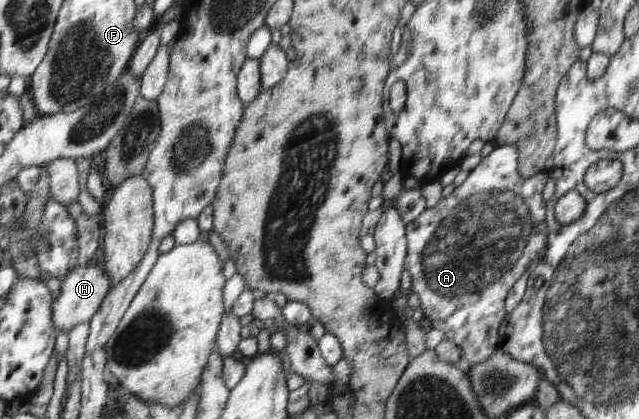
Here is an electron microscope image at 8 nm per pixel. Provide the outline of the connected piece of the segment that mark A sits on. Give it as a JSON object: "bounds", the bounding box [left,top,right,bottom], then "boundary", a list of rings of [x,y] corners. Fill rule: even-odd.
{"bounds":[404,145,548,370],"boundary":[[[497,145],[494,150],[482,158],[481,162],[472,170],[464,180],[455,188],[452,195],[440,200],[436,206],[427,208],[416,220],[405,225],[405,238],[407,240],[407,255],[404,268],[410,273],[412,281],[412,291],[420,299],[420,308],[424,316],[431,320],[433,328],[442,330],[446,339],[452,339],[463,352],[459,365],[465,370],[475,364],[484,362],[497,348],[499,342],[499,326],[507,315],[504,303],[508,292],[515,284],[516,280],[524,274],[531,263],[539,257],[540,250],[547,246],[548,228],[545,224],[546,205],[543,202],[542,188],[544,180],[525,180],[518,173],[518,150],[514,145]]]}

